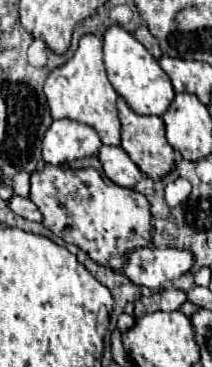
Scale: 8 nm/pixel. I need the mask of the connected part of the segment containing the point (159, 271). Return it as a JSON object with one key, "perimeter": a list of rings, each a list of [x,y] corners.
{"perimeter":[[[136,248],[126,254],[124,274],[138,286],[164,290],[192,268],[192,252],[174,248]]]}

